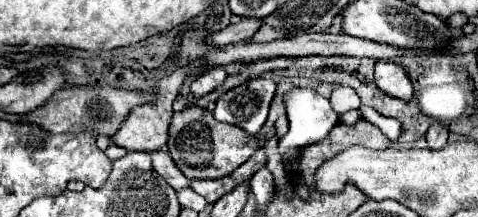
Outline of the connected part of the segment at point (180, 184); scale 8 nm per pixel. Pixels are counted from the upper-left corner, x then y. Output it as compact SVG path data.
M166 151L150 153L150 157L152 157L152 163L154 163L154 171L160 177L164 177L168 181L168 185L174 187L174 191L182 191L182 189L190 187L190 181L182 175L182 171L174 165L172 157Z

